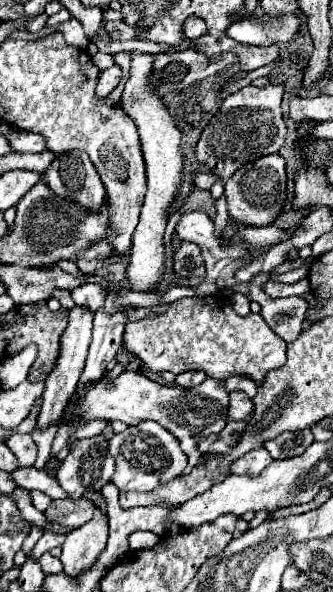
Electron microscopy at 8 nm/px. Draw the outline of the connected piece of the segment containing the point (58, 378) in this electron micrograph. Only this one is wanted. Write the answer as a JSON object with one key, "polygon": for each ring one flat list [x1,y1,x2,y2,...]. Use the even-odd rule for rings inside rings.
{"polygon":[[75,306,71,312,71,322,67,326,67,332,63,334,63,344,61,344,61,354,59,354,59,364,55,364,55,370,51,376,45,380,45,390,43,390,43,408,39,414,39,428,47,428,51,424,57,424,57,420,63,414,63,408,67,406,67,400,75,394,79,376,83,372,83,364,87,358,87,350,91,344,91,324,93,324,93,312,89,308]]}

